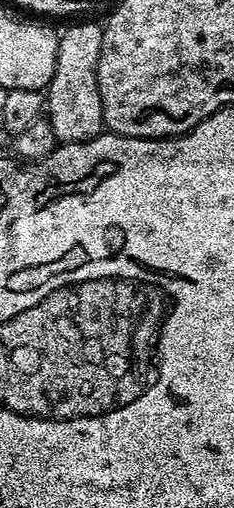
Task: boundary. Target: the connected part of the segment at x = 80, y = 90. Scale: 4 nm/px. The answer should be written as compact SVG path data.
M72 21L69 27L59 32L58 57L54 65L54 77L48 82L46 88L46 118L54 129L54 137L60 143L81 143L84 140L92 140L104 129L104 118L102 117L101 94L98 91L98 57L102 53L102 37L104 28L98 22L84 23L88 21Z

